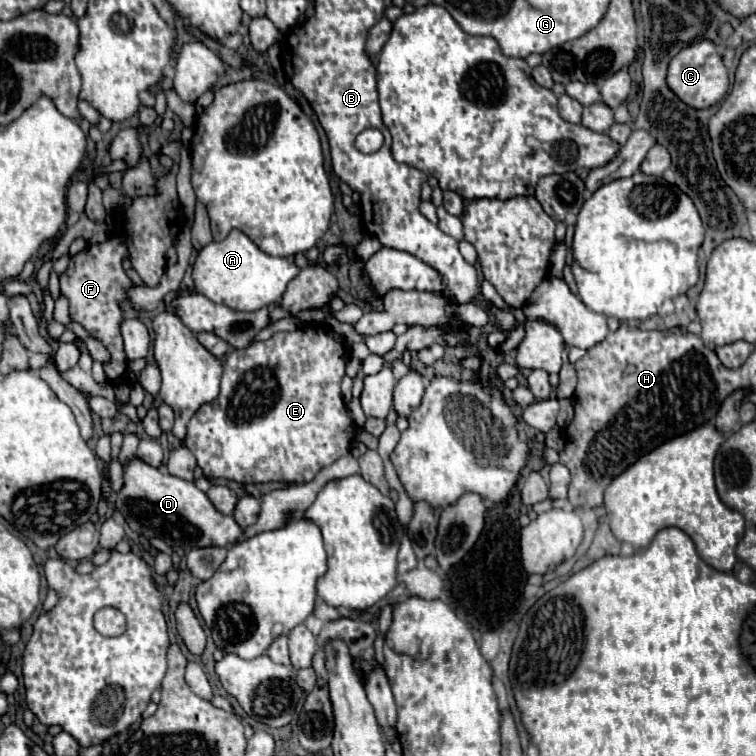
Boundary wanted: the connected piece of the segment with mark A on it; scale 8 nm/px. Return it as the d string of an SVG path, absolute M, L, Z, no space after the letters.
M232 230L224 240L210 242L198 252L192 278L200 294L212 302L222 302L234 310L258 310L282 300L286 286L300 274L294 258L274 258L262 252L244 232Z

